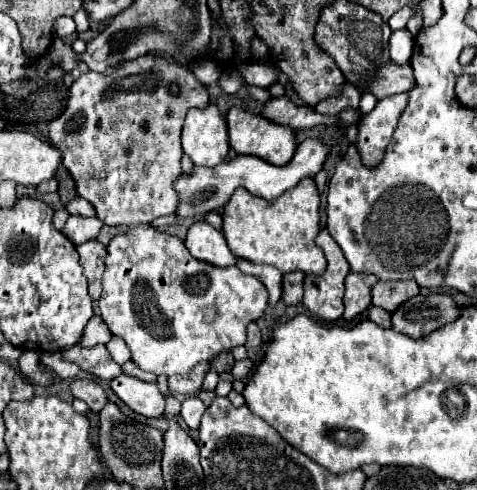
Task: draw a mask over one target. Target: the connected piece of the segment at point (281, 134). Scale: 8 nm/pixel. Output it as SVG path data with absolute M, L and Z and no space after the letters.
M237 108L229 110L227 124L229 124L229 144L237 154L251 154L251 156L263 158L265 162L273 166L285 166L295 154L295 148L297 148L295 132L293 128L285 124L275 124L263 118L261 114L251 114L251 112L237 110Z

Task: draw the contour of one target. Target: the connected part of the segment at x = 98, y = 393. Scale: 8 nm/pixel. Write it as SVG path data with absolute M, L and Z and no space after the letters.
M77 378L77 380L73 380L71 390L73 390L75 398L81 398L81 400L85 400L89 404L91 412L98 413L107 404L107 394L95 380Z

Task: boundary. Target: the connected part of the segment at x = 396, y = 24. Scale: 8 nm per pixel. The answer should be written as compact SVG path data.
M407 6L407 8L401 8L399 12L395 12L391 18L389 18L389 26L391 26L391 30L401 30L401 28L405 28L405 24L407 24L407 20L411 18L411 14L413 14L413 8L411 6Z

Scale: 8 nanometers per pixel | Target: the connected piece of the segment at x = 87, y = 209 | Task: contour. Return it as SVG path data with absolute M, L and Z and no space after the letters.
M73 198L67 206L67 212L69 214L79 214L79 216L95 216L95 210L93 206L85 200L85 198Z

